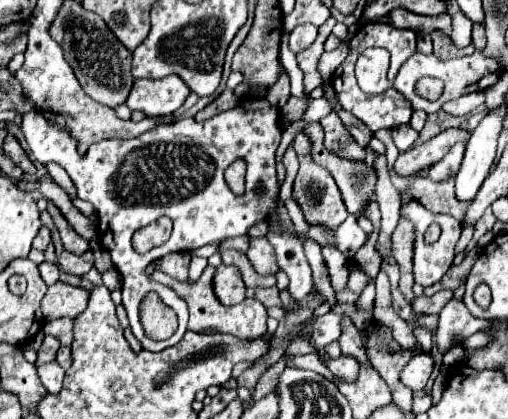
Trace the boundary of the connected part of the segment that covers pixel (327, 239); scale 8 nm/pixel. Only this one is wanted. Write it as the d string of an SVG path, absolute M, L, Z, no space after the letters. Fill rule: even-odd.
M348 215L347 219L335 231L321 229L321 227L311 227L303 237L319 243L321 247L331 247L333 245L347 259L353 259L357 249L363 247L365 241L367 241L367 233L357 225L353 215Z

